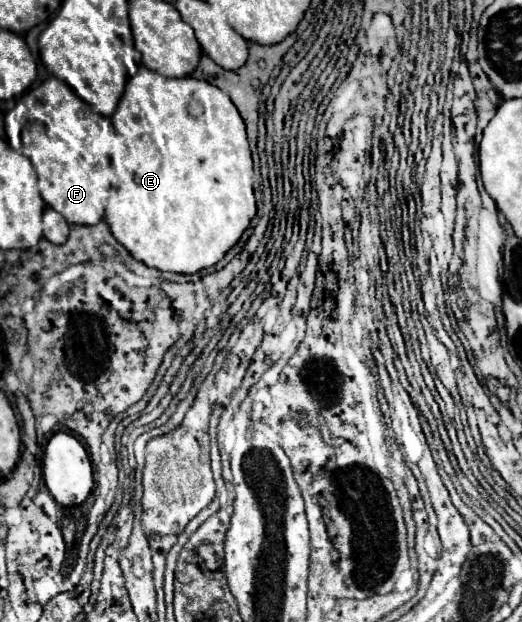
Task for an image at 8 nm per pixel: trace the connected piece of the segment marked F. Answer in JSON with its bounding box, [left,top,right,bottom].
[18,77,112,225]

